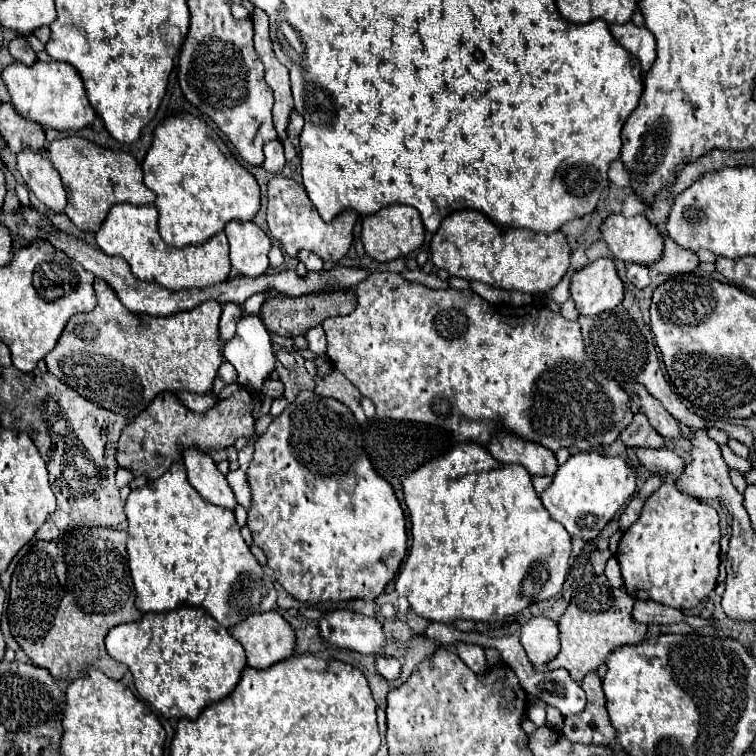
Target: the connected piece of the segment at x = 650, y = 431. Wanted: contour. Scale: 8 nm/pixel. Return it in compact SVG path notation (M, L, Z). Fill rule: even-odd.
M642 412L634 414L634 420L630 426L620 434L622 442L630 448L664 448L666 438L662 438L648 422L648 418Z

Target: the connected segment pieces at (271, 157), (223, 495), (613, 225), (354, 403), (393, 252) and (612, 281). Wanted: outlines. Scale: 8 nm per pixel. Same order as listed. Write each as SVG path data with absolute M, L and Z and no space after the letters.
M272 140L270 144L266 144L264 156L266 156L266 160L264 160L262 168L266 172L272 172L272 174L282 172L284 164L286 164L286 158L284 158L284 148L282 148L282 142L280 140Z
M196 448L184 450L184 466L188 470L190 484L206 502L228 510L234 510L238 506L236 494L230 488L226 476L216 468L206 452L198 452Z
M610 214L600 226L600 234L602 234L602 240L608 244L610 252L614 254L614 258L618 258L626 264L632 264L632 262L652 264L662 254L662 236L656 226L648 224L644 214L630 216L630 218L626 218L622 214Z
M336 368L324 380L316 378L316 392L322 396L330 396L330 398L340 400L342 404L346 404L354 412L354 416L360 424L366 422L366 416L364 416L360 402L358 402L360 392L354 390L354 384L350 384L350 380L346 380L346 376L342 376Z
M386 206L380 212L366 216L362 222L362 244L364 250L370 258L374 258L376 262L388 262L388 260L396 260L416 248L422 246L424 242L424 224L420 220L420 214L416 212L416 208L412 206Z
M598 258L574 274L570 298L584 316L596 316L614 310L624 300L624 284L618 278L616 266L608 258Z

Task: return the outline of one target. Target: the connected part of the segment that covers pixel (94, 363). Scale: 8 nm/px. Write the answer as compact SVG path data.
M94 280L94 290L98 296L96 308L88 314L76 314L68 320L56 348L44 358L48 372L52 372L58 380L68 384L78 394L82 394L86 400L94 404L102 404L102 408L126 416L128 420L136 418L160 392L188 390L194 394L206 394L212 390L212 382L224 360L220 332L218 332L222 306L216 300L206 300L194 310L186 310L162 318L162 316L130 312L128 308L118 304L118 296L102 280Z

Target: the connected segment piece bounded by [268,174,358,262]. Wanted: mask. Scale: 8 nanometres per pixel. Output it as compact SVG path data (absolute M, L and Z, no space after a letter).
M276 174L268 182L268 228L272 236L282 242L286 254L290 256L296 256L300 250L310 250L318 254L322 260L332 260L332 262L342 260L352 246L356 220L358 214L354 214L354 210L346 210L328 224L318 216L306 190L298 186L294 180Z

